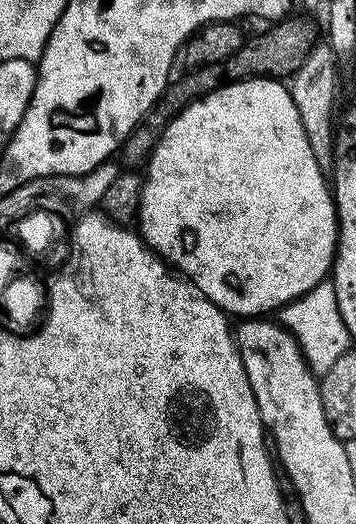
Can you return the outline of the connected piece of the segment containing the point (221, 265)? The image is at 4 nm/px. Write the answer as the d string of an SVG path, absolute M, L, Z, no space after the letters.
M267 77L227 83L226 86L208 93L203 99L189 103L174 116L167 127L161 128L154 151L144 167L136 230L146 246L157 251L177 274L189 279L193 287L200 289L200 293L204 293L204 297L208 297L208 301L225 311L227 316L266 317L271 314L269 311L277 312L292 300L299 299L331 274L338 250L338 213L334 210L331 184L327 176L325 179L322 175L325 175L324 169L319 165L316 153L312 153L312 145L308 145L308 133L304 133L300 113L296 113L296 105L285 82Z

